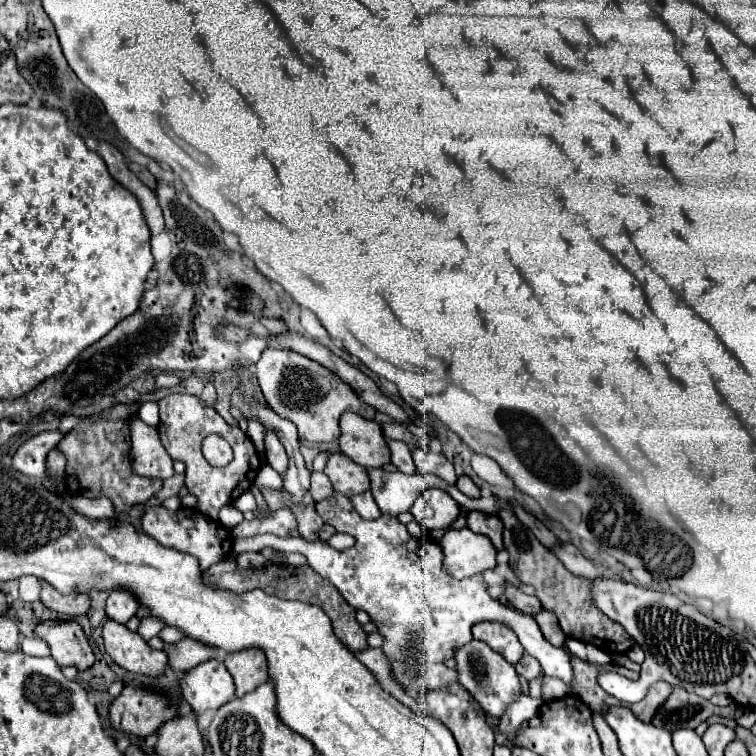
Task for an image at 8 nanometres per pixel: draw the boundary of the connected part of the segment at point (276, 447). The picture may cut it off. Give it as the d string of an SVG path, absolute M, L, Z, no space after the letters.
M264 429L264 447L266 447L266 459L270 467L274 467L280 475L288 469L288 455L284 445L280 445L280 439L270 429Z

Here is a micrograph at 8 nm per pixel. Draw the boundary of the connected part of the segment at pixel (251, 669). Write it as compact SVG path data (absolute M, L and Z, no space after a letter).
M242 649L240 653L228 653L224 665L234 677L236 697L254 691L258 685L268 681L268 661L260 649Z

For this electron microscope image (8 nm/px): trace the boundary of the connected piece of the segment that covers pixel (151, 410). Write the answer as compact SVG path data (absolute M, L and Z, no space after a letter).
M146 401L140 405L140 411L138 411L138 417L150 425L150 427L156 427L158 425L158 405L156 401Z

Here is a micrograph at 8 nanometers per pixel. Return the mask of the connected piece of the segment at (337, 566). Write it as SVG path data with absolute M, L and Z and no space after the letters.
M334 493L328 499L316 503L318 515L336 527L336 531L350 533L356 543L350 549L338 551L324 541L304 541L304 539L282 539L276 535L258 535L252 539L236 539L234 551L262 551L264 547L274 547L284 553L302 553L308 565L328 579L352 605L354 609L364 609L372 621L378 625L384 637L384 653L392 661L394 677L406 687L406 691L426 691L440 689L446 683L458 681L456 671L444 667L444 659L452 657L456 647L472 639L472 625L480 621L500 621L508 625L520 639L524 651L538 659L546 677L562 679L566 685L572 683L570 655L550 645L538 623L524 613L514 611L508 605L492 599L486 591L482 575L468 579L454 579L444 571L442 549L432 539L424 541L420 537L408 535L406 527L392 517L380 515L376 521L364 521L350 505L348 497Z

